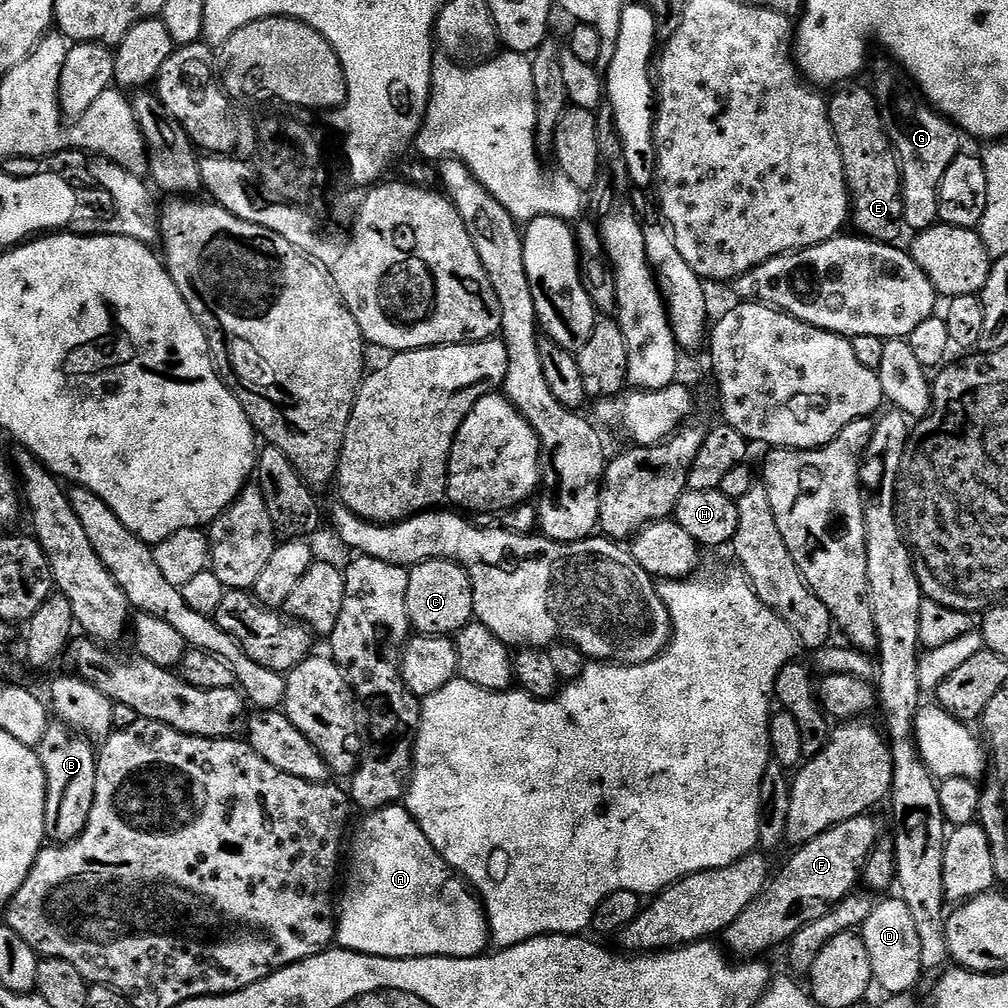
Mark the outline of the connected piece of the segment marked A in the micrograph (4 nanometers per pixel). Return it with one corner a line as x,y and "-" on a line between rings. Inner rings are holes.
392,804
388,808
379,808
377,812
367,813
363,817
360,829
352,840
352,861
348,864
348,885
344,888
344,897
338,900
338,919
336,921
335,943
341,949
349,952
361,952
367,956
385,956
391,960
415,960
418,956
453,956
454,958
466,958
467,956
479,956
489,947
490,933
488,930
488,915
484,913
484,901
476,895
467,880
459,875
455,868
443,860
430,846
426,834
414,822
414,818
407,808
400,804

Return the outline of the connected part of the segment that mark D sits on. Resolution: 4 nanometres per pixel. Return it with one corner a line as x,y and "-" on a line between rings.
899,898
884,900
875,905
862,926
866,954
870,954
870,970
875,987
888,996
903,996
913,991
912,987
922,977
922,945
918,942
918,929
906,902

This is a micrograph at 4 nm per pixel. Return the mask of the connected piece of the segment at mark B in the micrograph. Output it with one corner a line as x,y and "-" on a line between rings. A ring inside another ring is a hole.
59,722
49,723
46,734
38,746
38,751
42,770
46,774
46,830
44,834
53,845
68,844
79,838
82,830
86,830
90,806
94,806
98,752
79,732
74,732
68,725

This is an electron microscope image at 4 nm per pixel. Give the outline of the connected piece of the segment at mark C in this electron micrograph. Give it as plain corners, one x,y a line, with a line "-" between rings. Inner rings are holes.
424,560
413,564
408,573
406,610
419,635
455,637
467,624
473,623
476,614
468,572
452,560

